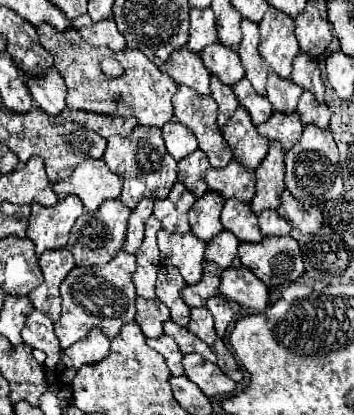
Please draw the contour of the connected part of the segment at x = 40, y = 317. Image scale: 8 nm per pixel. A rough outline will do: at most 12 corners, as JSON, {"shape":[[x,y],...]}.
{"shape":[[38,310],[26,316],[22,338],[46,352],[46,368],[60,354],[52,322]]}

